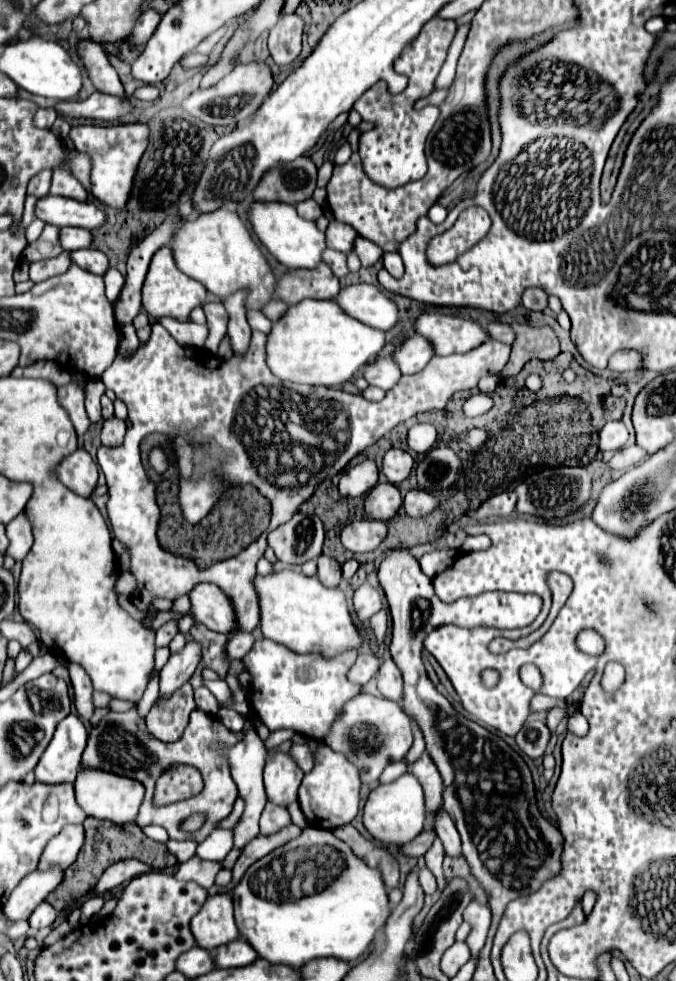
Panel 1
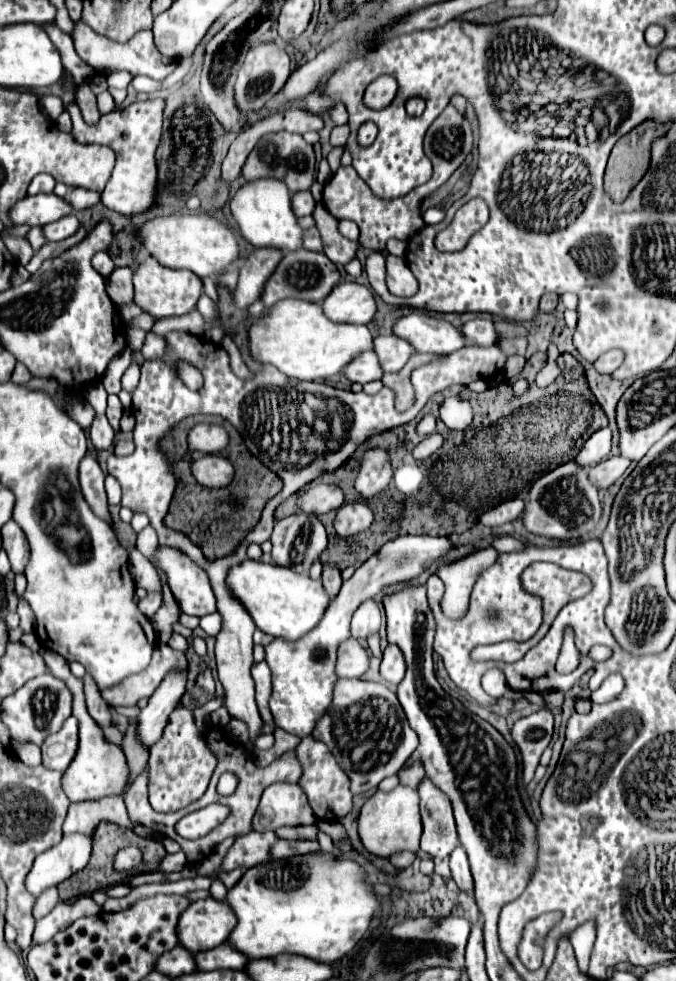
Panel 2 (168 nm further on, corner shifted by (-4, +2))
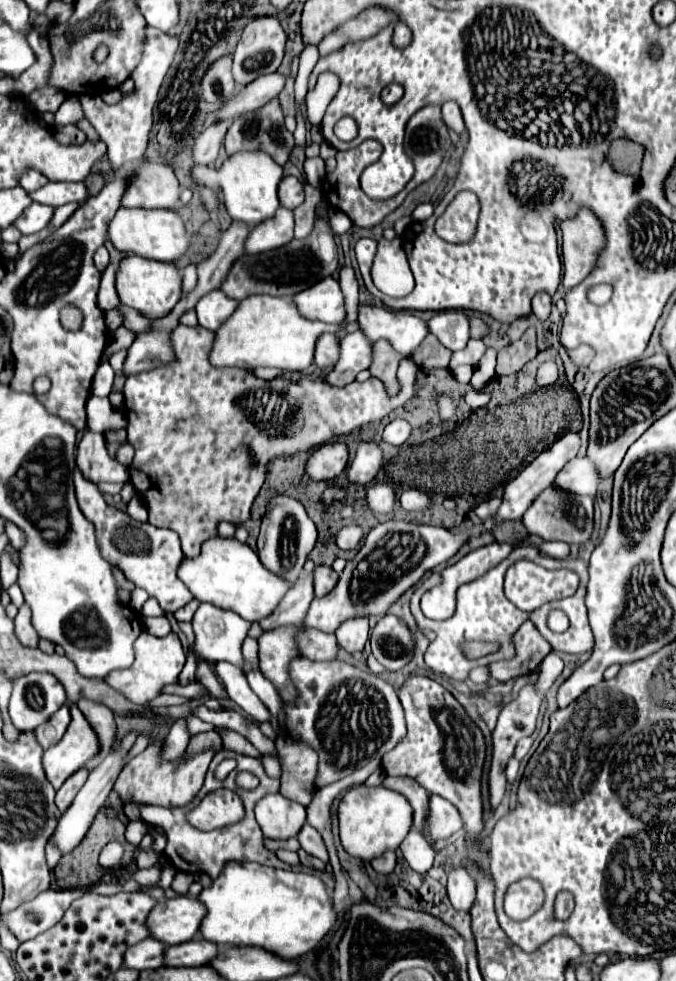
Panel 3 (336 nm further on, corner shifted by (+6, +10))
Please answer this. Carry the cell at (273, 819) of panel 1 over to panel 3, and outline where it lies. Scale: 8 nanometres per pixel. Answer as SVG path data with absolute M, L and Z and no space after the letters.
M304 824L302 830L296 834L296 838L298 838L300 846L302 846L308 854L312 854L312 856L316 856L316 858L320 858L322 862L328 864L328 852L326 852L326 846L324 846L324 842L322 842L322 836L320 836L310 824Z

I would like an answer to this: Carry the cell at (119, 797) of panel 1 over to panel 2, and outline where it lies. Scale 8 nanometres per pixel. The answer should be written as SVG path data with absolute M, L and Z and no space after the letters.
M42 648L40 650L50 674L54 674L56 678L60 678L68 690L74 696L74 704L72 704L72 716L78 718L80 724L80 742L78 742L78 750L76 756L72 760L72 764L68 766L68 770L64 770L62 774L62 790L66 792L66 796L70 798L70 802L80 802L80 800L92 800L92 798L100 798L100 796L108 796L108 794L116 794L120 796L126 780L128 780L128 764L126 764L126 756L122 752L120 746L106 742L104 732L100 730L100 726L90 718L90 714L86 712L86 704L84 704L84 684L72 676L68 662L64 658L60 658L60 654Z

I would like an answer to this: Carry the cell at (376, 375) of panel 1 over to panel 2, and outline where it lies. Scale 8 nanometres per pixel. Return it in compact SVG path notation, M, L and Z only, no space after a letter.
M374 352L358 354L352 362L348 362L344 366L342 372L350 382L360 382L360 384L366 384L366 382L382 378L382 370L380 370L380 364L376 362Z

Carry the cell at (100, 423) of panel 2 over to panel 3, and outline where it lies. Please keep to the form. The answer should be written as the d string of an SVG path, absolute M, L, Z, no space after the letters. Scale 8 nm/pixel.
M86 428L78 442L76 464L80 472L94 484L100 482L128 482L128 468L108 456L104 434Z

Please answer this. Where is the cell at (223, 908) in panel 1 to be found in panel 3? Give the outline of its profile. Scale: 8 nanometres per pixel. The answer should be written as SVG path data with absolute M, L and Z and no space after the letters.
M176 896L154 906L148 914L148 930L152 938L166 946L192 940L206 918L206 906L198 898Z

